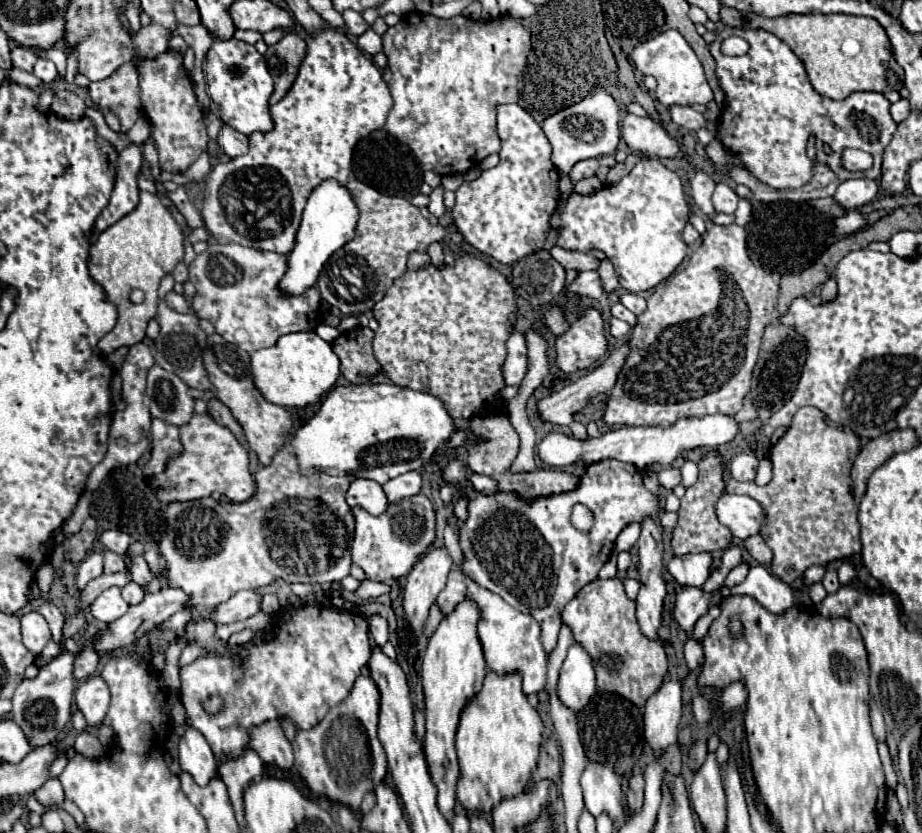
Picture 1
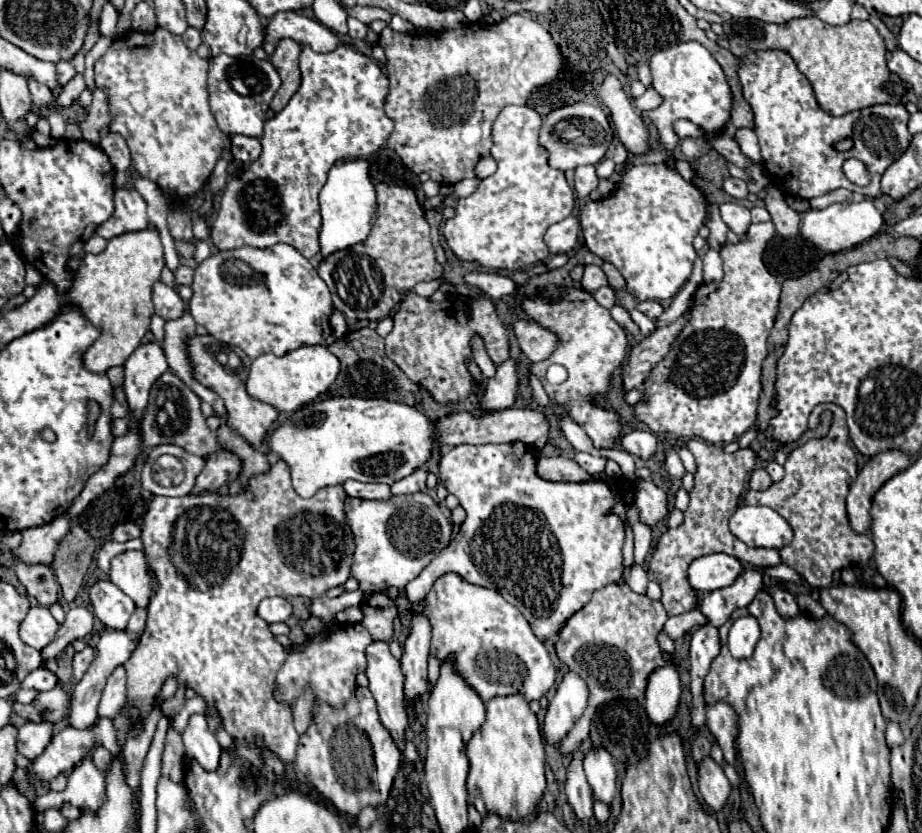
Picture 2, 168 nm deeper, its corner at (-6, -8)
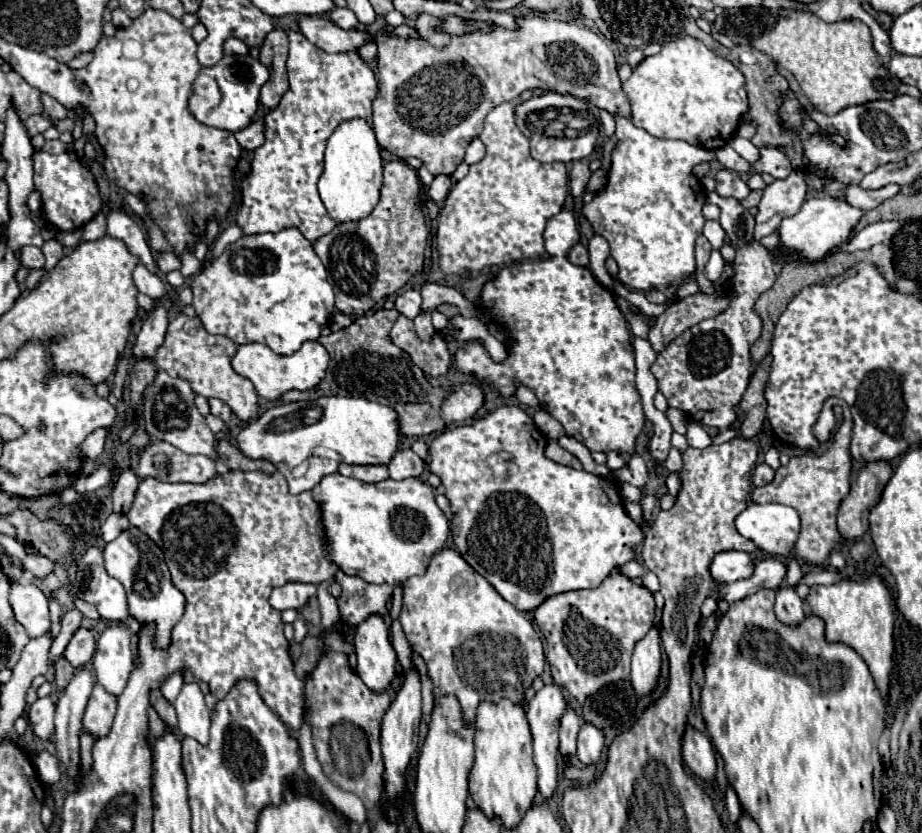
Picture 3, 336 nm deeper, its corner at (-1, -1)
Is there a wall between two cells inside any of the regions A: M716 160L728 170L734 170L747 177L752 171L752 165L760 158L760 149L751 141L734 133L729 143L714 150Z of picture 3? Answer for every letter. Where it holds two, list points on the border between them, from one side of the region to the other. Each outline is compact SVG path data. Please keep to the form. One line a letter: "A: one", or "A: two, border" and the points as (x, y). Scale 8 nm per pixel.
A: two, border (728, 144), (740, 155), (752, 164)

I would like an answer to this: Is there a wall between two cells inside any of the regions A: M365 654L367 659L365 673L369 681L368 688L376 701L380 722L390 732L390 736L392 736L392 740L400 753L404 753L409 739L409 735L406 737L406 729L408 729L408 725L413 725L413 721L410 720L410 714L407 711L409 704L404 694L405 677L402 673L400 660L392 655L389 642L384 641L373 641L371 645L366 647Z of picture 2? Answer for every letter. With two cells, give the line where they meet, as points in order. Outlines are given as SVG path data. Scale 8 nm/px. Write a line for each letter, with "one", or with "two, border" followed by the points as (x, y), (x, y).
A: one

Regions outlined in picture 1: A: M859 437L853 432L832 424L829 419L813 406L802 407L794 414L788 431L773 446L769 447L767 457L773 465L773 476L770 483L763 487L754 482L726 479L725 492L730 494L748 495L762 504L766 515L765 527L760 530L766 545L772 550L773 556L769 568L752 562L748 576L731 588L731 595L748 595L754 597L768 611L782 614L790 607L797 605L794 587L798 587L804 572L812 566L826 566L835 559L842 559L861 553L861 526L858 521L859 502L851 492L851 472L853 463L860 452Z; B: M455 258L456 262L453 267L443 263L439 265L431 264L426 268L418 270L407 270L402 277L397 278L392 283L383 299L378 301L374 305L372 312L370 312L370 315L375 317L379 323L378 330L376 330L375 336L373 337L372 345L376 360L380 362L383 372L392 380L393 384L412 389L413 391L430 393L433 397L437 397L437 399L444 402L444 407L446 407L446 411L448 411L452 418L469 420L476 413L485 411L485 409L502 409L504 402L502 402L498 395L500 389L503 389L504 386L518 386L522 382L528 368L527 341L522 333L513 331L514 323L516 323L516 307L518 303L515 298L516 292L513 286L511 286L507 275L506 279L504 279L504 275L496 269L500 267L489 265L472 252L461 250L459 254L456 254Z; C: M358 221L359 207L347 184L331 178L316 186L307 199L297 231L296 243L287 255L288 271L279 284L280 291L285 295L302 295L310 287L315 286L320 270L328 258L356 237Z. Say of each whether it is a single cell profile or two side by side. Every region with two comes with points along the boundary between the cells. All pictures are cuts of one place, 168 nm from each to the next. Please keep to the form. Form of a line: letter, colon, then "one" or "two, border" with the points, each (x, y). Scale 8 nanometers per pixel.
A: two, border (768, 569), (781, 578), (793, 587)
B: two, border (513, 331), (506, 339), (505, 358), (500, 367), (502, 382), (505, 385)
C: one

